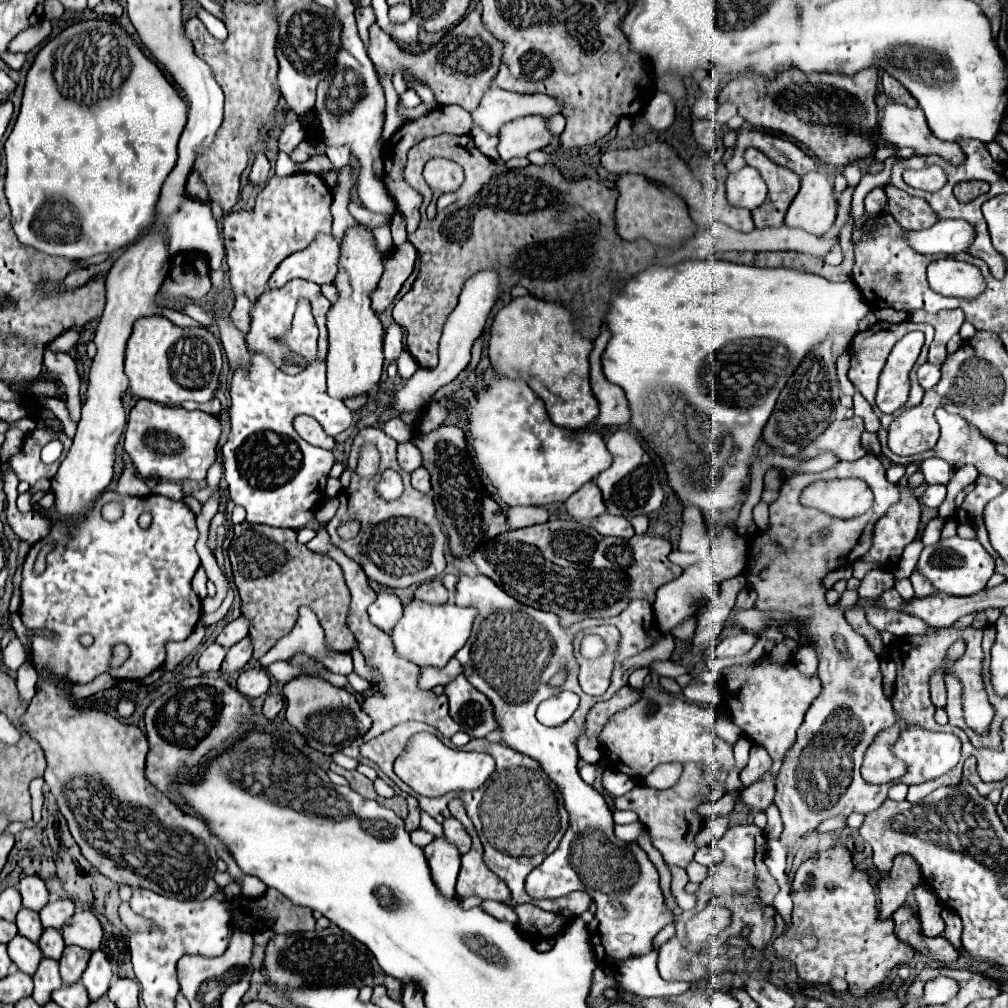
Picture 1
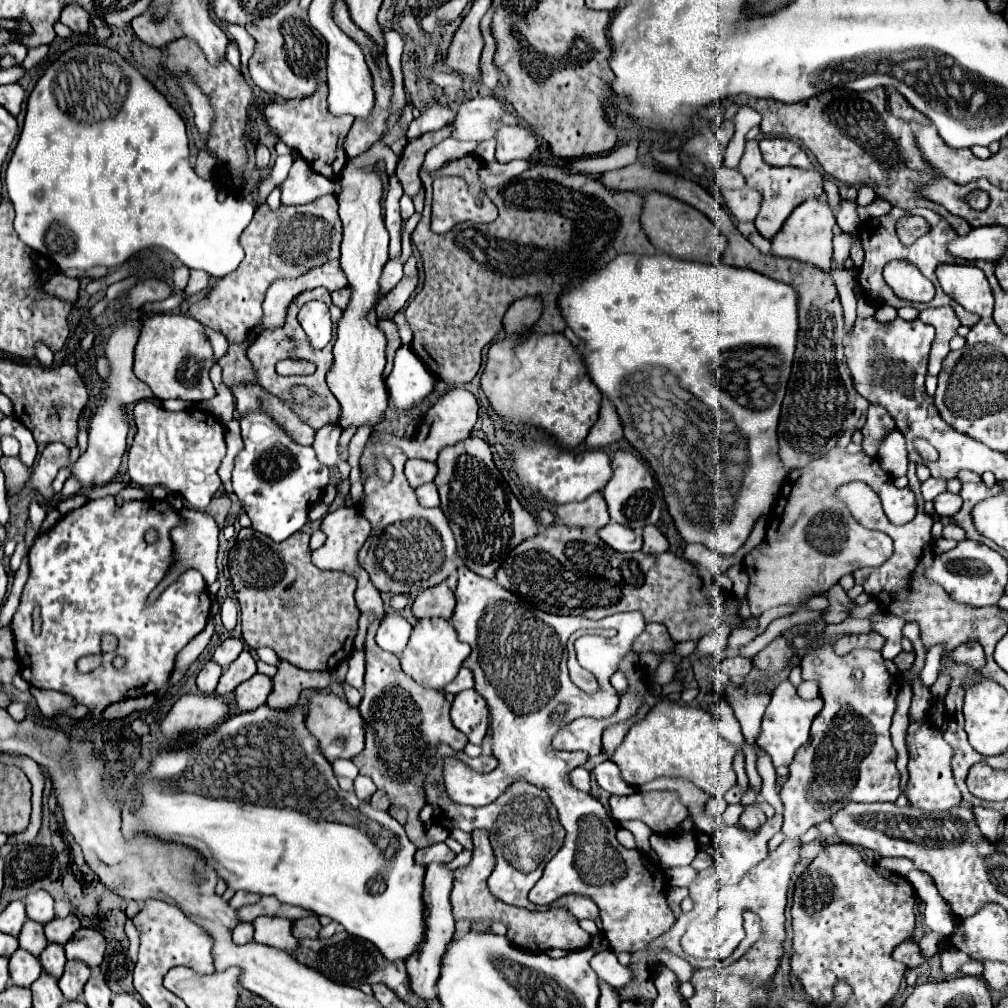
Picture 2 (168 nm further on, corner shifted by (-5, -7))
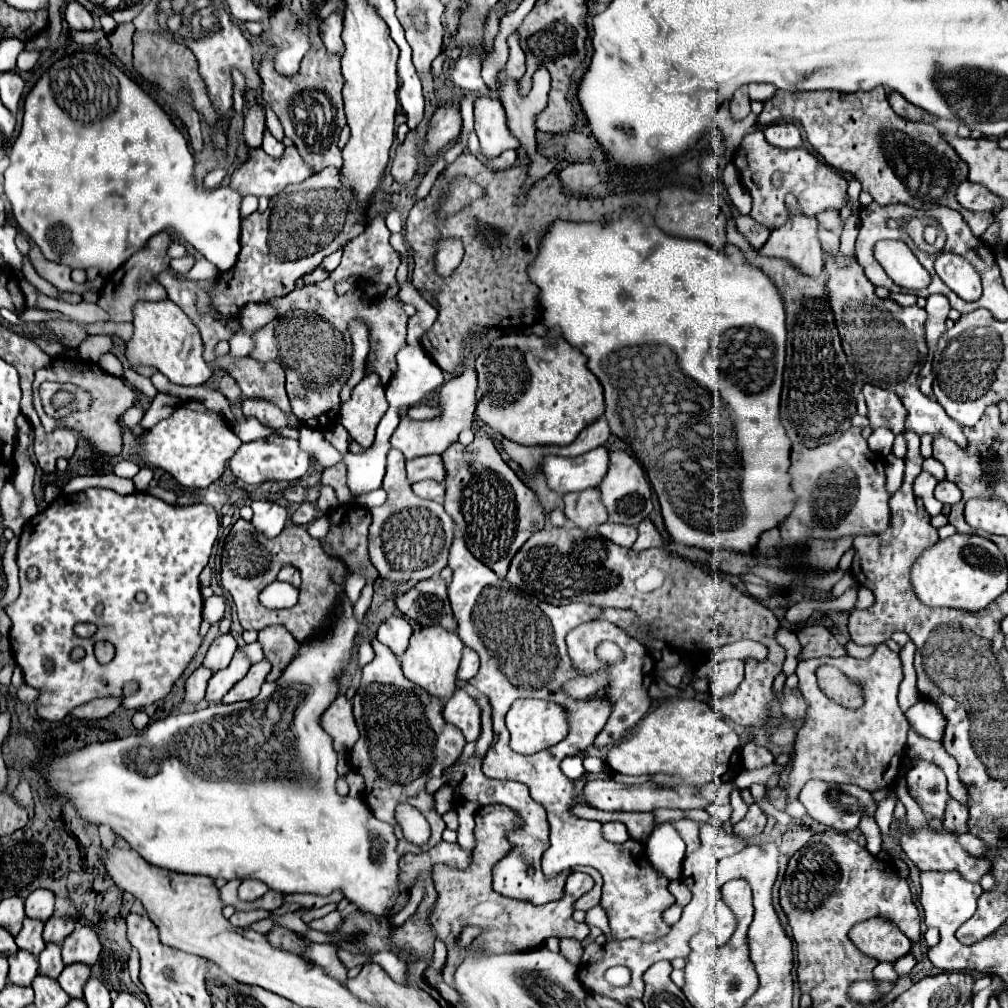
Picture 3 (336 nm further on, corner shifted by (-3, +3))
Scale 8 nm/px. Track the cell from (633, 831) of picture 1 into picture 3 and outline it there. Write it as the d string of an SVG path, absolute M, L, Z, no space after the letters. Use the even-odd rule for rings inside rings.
M614 821L614 823L604 823L604 825L602 825L602 829L604 829L604 831L602 831L602 835L604 835L604 839L606 839L606 841L622 843L622 841L628 841L628 839L630 839L624 823L618 823L618 821Z

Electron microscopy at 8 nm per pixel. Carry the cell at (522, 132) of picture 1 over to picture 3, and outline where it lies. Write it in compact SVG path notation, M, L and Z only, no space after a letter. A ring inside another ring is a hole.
M488 97L476 99L474 115L476 115L474 131L480 139L480 147L486 157L498 157L506 149L520 147L518 139L508 129L506 113L498 99L488 99Z

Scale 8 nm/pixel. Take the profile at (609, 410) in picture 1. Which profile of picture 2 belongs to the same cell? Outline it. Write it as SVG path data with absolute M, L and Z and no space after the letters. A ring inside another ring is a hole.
M604 397L600 417L586 437L586 447L588 449L598 449L598 447L606 447L606 445L616 443L618 439L622 439L620 417L618 417L616 409L612 407L612 403Z

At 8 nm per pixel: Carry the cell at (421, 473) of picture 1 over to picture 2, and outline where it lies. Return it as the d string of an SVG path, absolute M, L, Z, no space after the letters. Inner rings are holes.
M426 483L426 485L418 487L418 489L416 489L416 495L418 495L420 505L424 505L424 507L438 507L438 505L440 505L438 489L436 489L434 483Z

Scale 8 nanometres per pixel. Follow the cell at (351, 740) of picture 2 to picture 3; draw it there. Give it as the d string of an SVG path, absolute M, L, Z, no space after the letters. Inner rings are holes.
M338 695L322 713L320 725L332 737L336 753L348 753L360 739L360 731L352 715L352 703L344 695Z

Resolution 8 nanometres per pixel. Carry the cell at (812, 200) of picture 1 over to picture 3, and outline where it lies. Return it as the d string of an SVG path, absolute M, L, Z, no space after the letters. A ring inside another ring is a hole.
M786 197L786 209L790 213L788 221L774 229L766 241L766 245L762 245L762 255L768 255L768 257L782 257L782 259L788 259L792 261L798 269L802 267L804 273L810 273L810 275L820 275L822 269L824 269L824 251L820 247L820 239L818 239L818 219L816 217L808 217L804 213L800 213L798 209L798 201L794 197Z

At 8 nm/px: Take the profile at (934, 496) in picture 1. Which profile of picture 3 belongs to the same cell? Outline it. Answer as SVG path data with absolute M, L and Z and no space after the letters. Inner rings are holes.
M940 481L940 483L936 485L934 497L936 497L940 503L954 505L954 503L958 503L958 501L962 499L962 493L960 493L960 489L958 489L954 483L950 483L950 481Z

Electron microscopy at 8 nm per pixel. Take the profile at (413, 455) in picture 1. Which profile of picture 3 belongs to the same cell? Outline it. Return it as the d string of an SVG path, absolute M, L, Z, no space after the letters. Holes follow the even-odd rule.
M426 455L426 457L416 457L406 461L406 471L408 471L408 481L424 481L424 479L434 479L434 481L444 481L444 465L440 455Z

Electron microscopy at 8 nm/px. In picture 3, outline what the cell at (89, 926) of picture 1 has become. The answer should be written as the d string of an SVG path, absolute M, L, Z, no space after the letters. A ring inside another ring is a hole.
M76 927L62 943L62 957L66 965L70 963L86 963L94 965L100 957L102 945L92 927Z

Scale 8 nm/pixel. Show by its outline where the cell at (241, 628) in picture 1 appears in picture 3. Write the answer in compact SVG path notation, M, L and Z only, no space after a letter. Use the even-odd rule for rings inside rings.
M230 633L216 637L214 643L210 645L206 657L204 657L204 667L212 669L212 671L220 671L222 667L228 665L228 661L232 659L236 647L238 647L236 639Z

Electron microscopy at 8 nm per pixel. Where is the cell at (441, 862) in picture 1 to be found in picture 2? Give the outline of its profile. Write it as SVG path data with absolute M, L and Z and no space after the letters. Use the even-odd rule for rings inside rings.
M430 863L426 867L424 877L424 919L426 919L426 937L424 943L420 943L420 953L412 955L412 959L406 961L406 969L410 975L412 991L420 999L436 999L436 981L440 975L440 959L444 955L444 947L448 947L452 935L454 935L454 917L452 917L452 905L450 905L450 891L452 891L452 871L446 869L444 863Z

